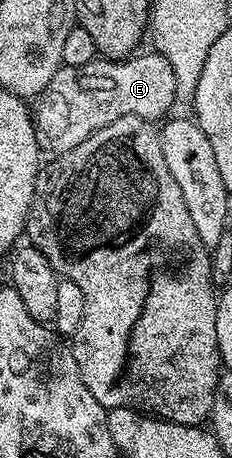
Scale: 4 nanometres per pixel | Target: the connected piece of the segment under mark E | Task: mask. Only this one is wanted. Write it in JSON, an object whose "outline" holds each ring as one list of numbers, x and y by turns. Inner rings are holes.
{"outline":[[139,52,122,60,108,60,99,56,89,64,81,64,81,68,60,66,59,71,53,76,53,80,49,80,49,84,45,84,45,88,35,97,33,105,30,107,40,151,52,150,50,153,55,156,69,152,73,148,77,148,77,144,89,140,89,136,93,136,93,132,113,124,113,120,133,117,148,120,162,119,168,113,166,110,171,105,176,105,176,77,165,56,156,52,143,53]]}

